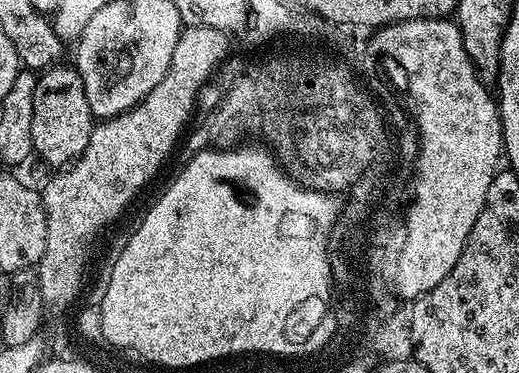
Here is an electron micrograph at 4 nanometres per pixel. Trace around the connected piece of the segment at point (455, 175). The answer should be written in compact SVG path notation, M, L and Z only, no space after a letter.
M416 18L415 20L403 20L402 22L392 22L389 26L382 26L379 35L376 37L379 42L379 49L387 52L387 58L399 62L403 72L407 74L407 93L413 98L417 98L417 110L420 116L420 130L425 130L425 150L421 157L421 175L419 176L419 185L415 194L419 197L415 204L411 204L411 213L409 213L409 242L403 244L403 258L401 260L401 285L397 292L401 298L409 298L408 300L416 300L427 292L431 292L431 288L435 288L435 284L439 284L439 280L443 280L443 276L447 276L447 272L451 272L451 268L455 268L455 264L459 260L459 256L463 252L463 248L467 244L467 236L471 236L471 228L475 228L475 220L479 216L479 212L483 212L483 200L487 200L487 188L491 188L491 180L494 174L498 173L499 165L497 161L503 158L503 139L501 136L501 111L499 103L483 81L477 69L473 67L473 62L467 56L467 52L463 48L463 36L460 28L457 27L456 21L449 18Z

